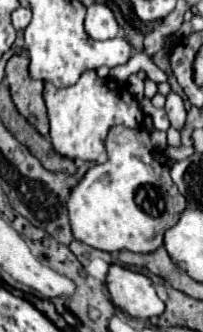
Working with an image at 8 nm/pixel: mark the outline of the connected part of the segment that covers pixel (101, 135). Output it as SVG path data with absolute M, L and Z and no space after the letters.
M84 71L78 83L58 89L52 83L44 85L44 101L50 119L50 139L54 149L70 159L84 159L92 163L104 163L104 139L112 125L126 125L132 129L142 127L144 115L138 101L128 93L126 85L112 79L100 79L96 71Z

